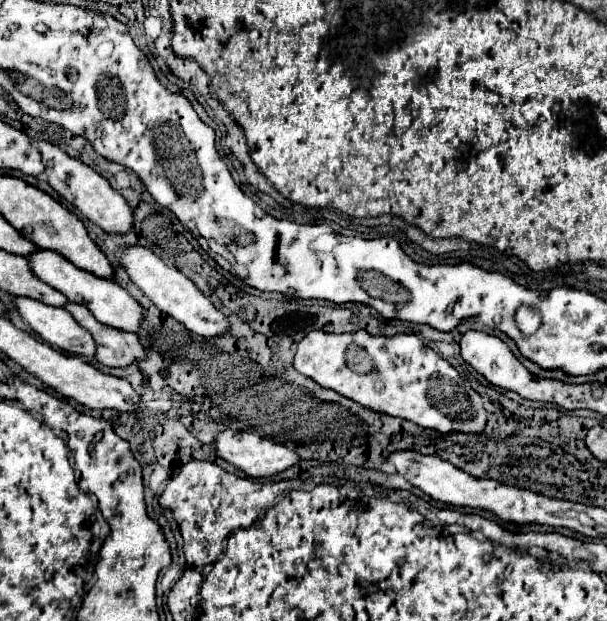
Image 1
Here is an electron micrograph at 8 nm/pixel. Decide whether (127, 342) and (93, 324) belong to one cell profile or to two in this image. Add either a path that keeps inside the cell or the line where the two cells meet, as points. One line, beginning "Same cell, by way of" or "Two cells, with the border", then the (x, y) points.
Same cell, by way of (109, 339)

